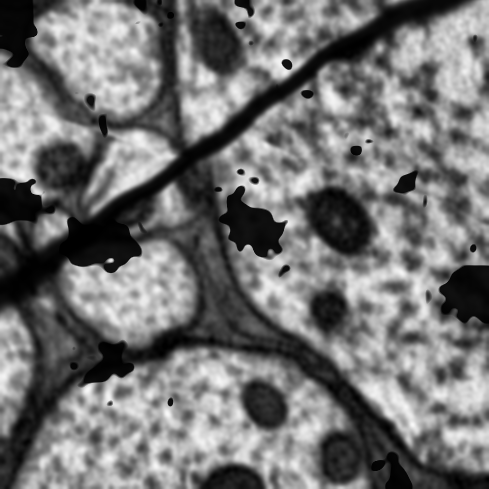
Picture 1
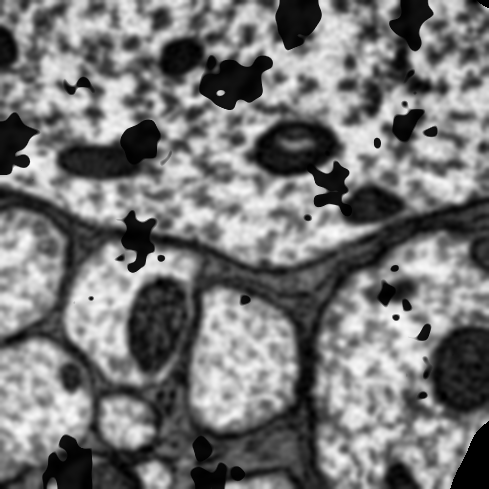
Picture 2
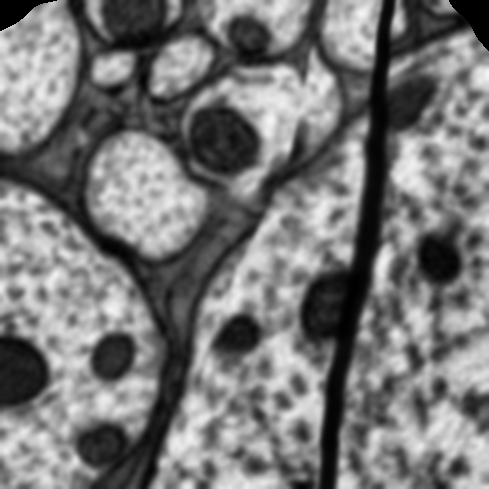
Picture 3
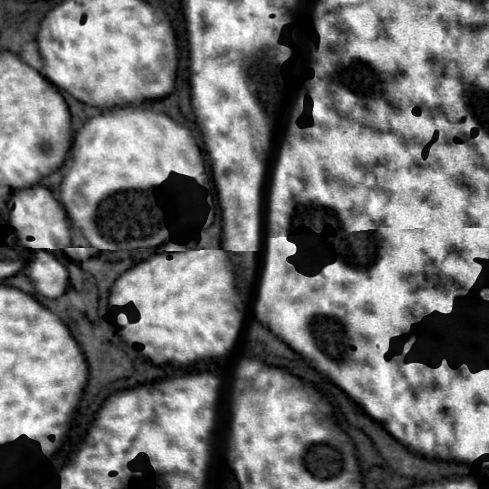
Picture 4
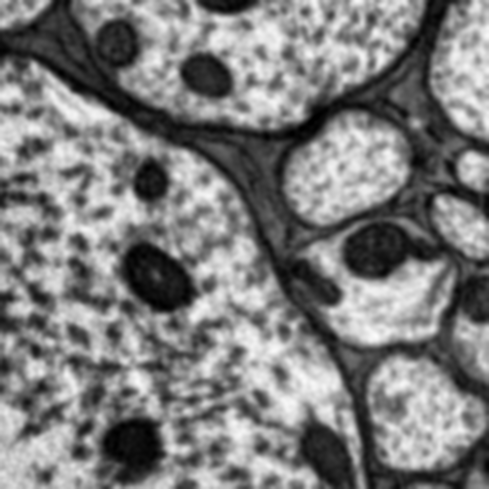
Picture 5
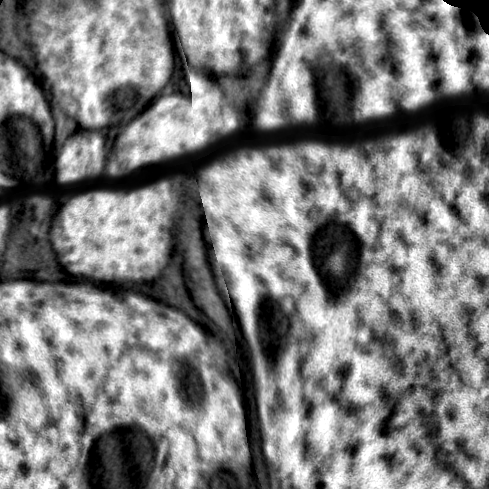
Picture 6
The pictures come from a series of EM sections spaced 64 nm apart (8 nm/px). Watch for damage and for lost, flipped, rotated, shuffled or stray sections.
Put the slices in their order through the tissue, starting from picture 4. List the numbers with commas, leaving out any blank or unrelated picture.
4, 2, 6, 3, 1, 5

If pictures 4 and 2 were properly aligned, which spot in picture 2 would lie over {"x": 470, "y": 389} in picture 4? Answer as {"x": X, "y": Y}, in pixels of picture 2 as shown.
{"x": 478, "y": 115}

